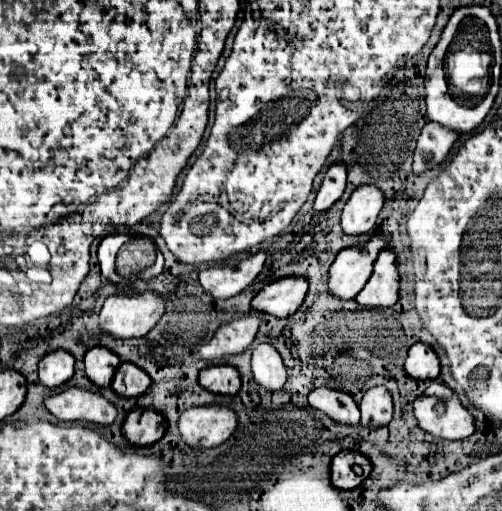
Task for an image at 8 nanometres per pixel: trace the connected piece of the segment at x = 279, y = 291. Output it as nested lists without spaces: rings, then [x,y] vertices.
[[[291,275],[291,277],[285,277],[285,279],[277,279],[271,285],[263,287],[255,295],[251,307],[255,311],[269,313],[269,315],[279,317],[279,319],[289,317],[301,307],[303,299],[307,295],[307,289],[309,289],[309,283],[301,275]]]

